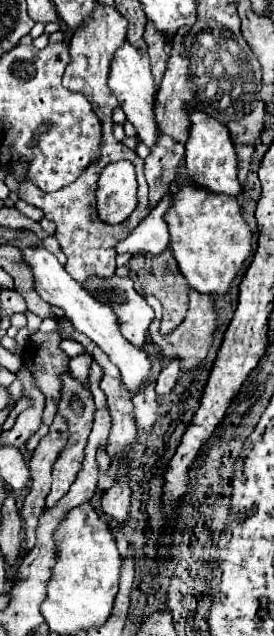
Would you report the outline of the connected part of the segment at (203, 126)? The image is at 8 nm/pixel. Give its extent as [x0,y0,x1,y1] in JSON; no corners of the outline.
[186,111,240,197]

